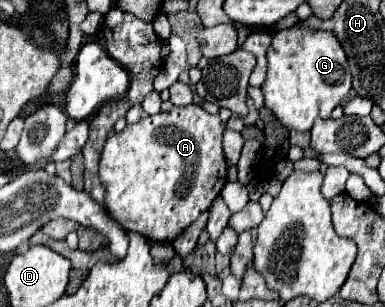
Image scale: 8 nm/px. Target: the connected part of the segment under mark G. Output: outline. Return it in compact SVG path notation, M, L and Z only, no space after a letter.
M303 26L279 30L273 34L267 60L267 78L261 86L265 104L289 130L311 130L313 120L329 118L331 110L341 104L351 90L351 72L345 52L331 32L309 30Z

